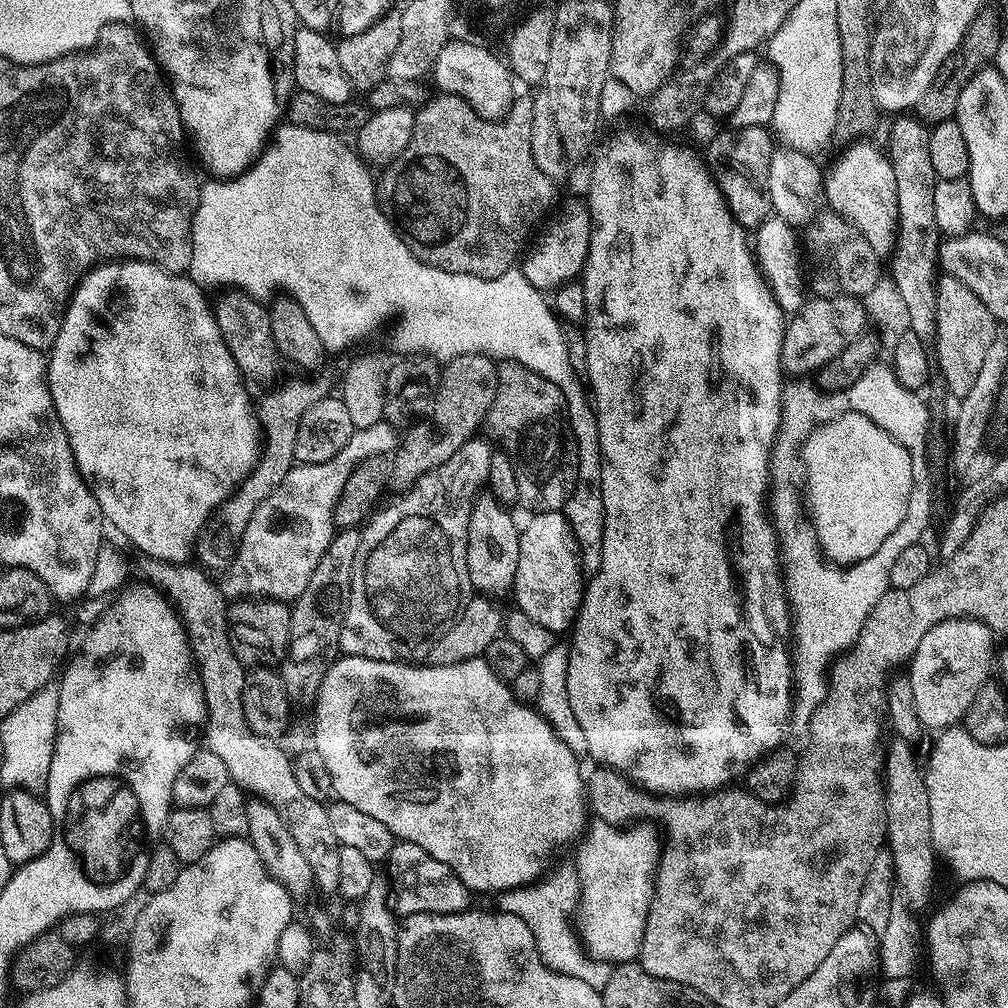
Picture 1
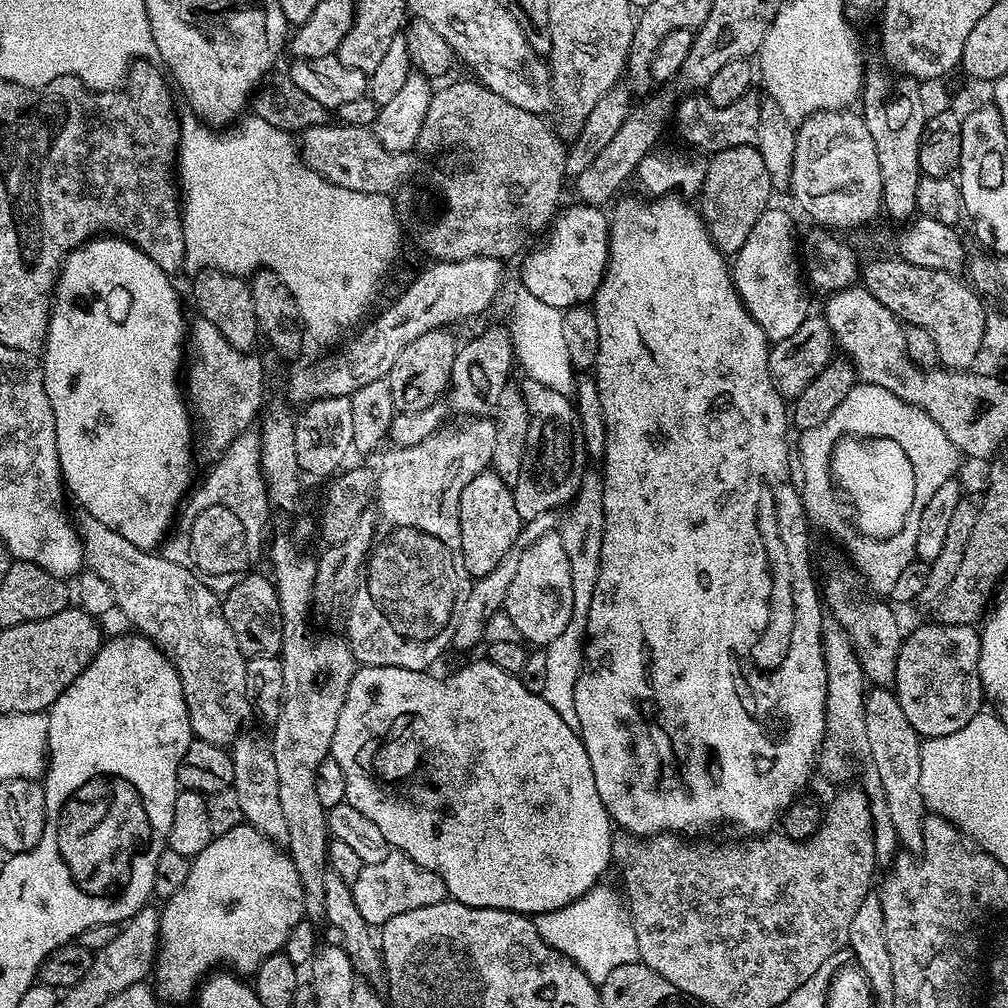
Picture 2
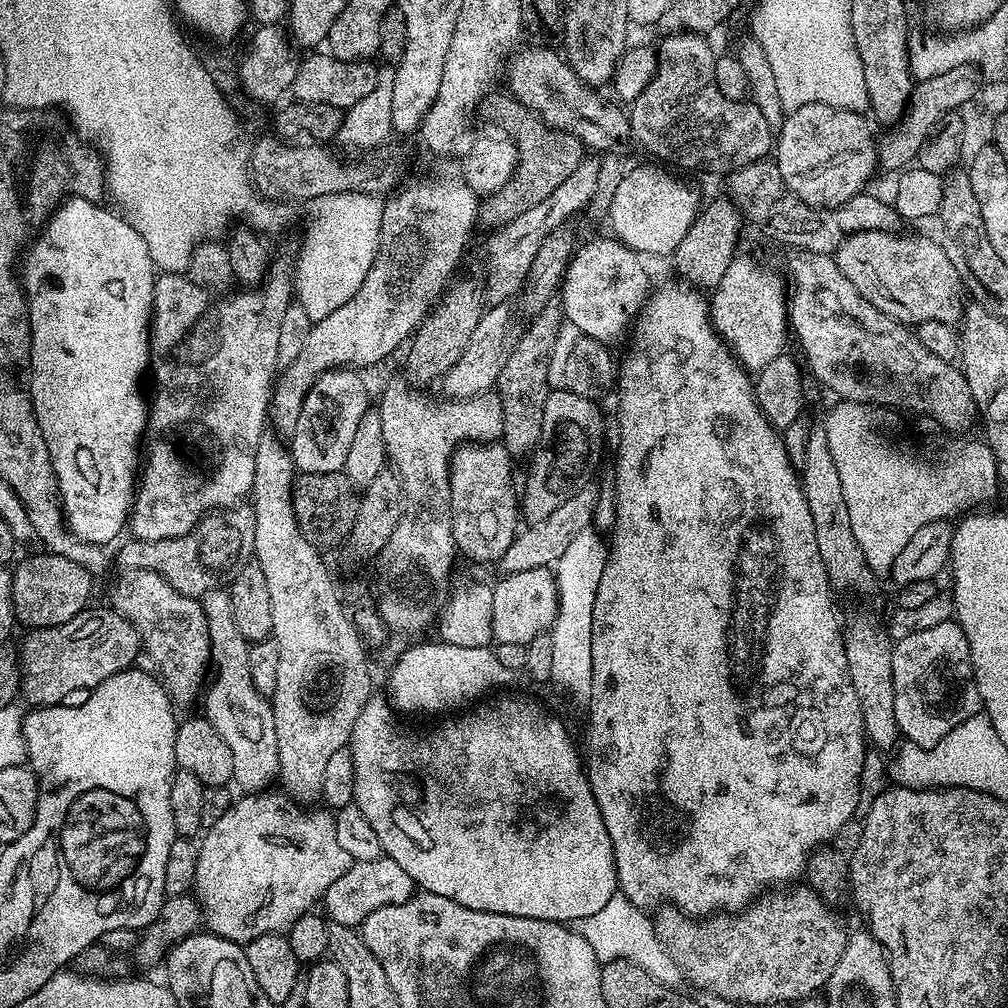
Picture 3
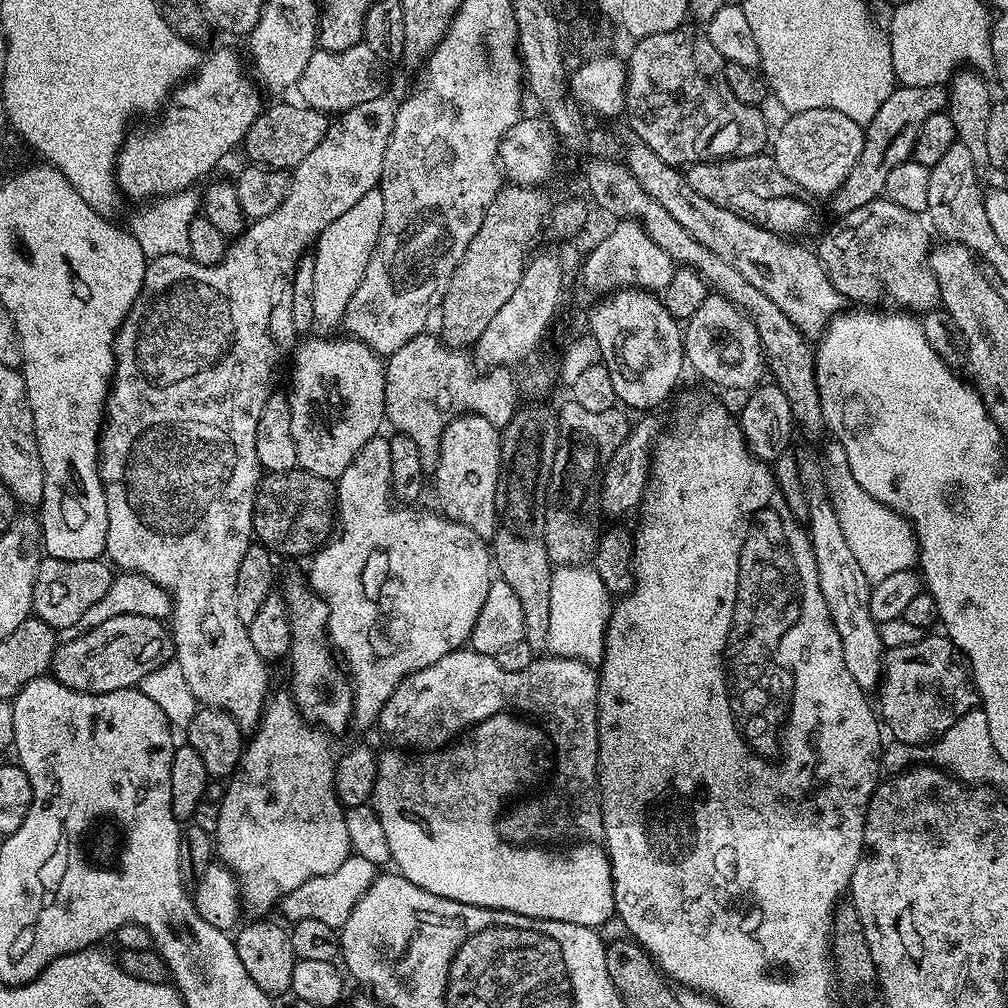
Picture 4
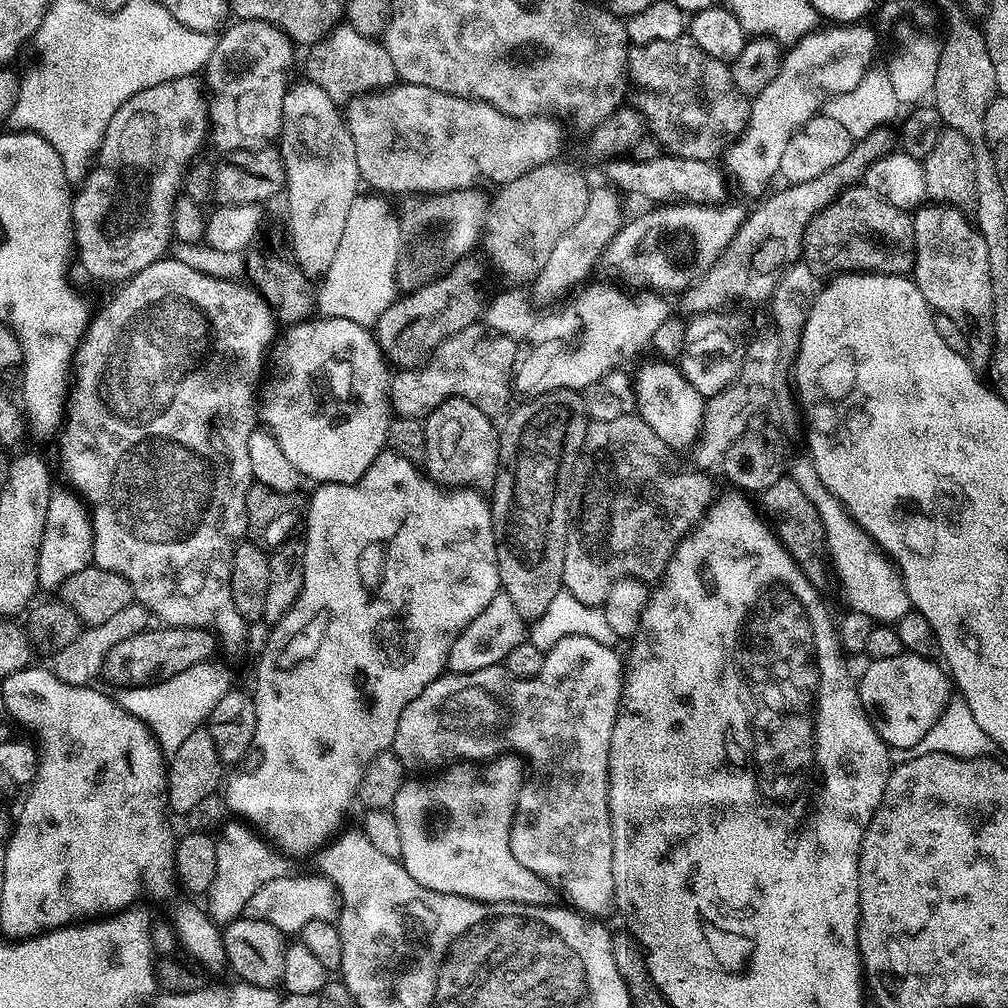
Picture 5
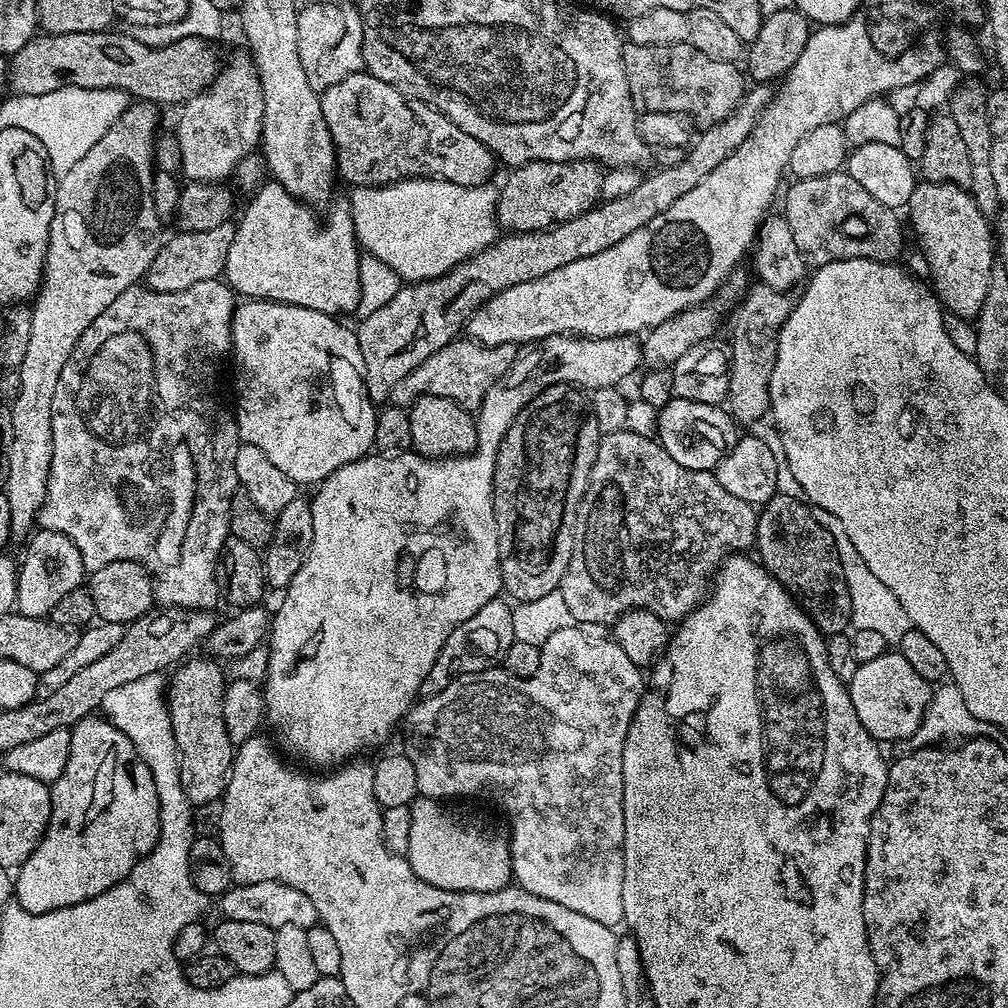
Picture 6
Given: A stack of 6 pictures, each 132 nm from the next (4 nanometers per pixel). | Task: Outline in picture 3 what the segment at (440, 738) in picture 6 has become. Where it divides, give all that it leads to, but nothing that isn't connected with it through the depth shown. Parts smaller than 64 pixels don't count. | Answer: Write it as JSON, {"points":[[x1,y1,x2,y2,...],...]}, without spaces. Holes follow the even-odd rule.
{"points":[[443,642,435,643,416,644,413,648,406,649,392,668,392,681,388,684,389,690,392,691,391,703,401,713,404,711,452,714,457,710,467,709,471,705,468,703,478,699,483,692,514,680,514,673,506,670,502,662,498,662,491,647,471,648]]}

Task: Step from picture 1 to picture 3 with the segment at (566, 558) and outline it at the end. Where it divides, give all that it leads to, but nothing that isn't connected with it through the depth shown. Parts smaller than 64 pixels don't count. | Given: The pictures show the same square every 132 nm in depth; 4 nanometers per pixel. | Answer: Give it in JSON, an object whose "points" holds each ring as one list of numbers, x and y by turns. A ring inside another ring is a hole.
{"points":[[535,568,510,572,499,577,501,580,492,588,492,639,496,644,518,642,528,644,534,638,545,635,556,620,558,610,558,590,555,575,548,568]]}

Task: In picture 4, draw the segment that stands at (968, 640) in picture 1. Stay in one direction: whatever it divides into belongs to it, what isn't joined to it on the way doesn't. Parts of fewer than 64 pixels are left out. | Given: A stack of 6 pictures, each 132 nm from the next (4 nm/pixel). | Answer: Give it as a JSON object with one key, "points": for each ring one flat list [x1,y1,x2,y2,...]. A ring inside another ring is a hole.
{"points":[[925,635,914,646,893,648,887,653,884,675,878,685,878,712,883,727,892,731,893,741,927,745,950,730,962,714,977,707,976,683,972,681,972,669,964,653,952,645,947,635,939,635]]}

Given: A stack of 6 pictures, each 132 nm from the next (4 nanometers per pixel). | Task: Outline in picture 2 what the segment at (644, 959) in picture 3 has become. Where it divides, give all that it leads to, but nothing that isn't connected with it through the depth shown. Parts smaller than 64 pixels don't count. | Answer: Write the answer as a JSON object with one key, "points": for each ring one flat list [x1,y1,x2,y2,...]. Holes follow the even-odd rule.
{"points":[[607,882,598,883,582,898,578,898,553,912,541,912,534,920,538,934,542,934,544,941,554,950,558,950,560,955,575,962,582,970,582,974,586,974,586,978,590,978,590,982,597,986,606,982,607,976,613,970,618,970,618,966,635,964,640,959,638,938,634,934,632,918,628,915,621,893,617,889,616,892]]}

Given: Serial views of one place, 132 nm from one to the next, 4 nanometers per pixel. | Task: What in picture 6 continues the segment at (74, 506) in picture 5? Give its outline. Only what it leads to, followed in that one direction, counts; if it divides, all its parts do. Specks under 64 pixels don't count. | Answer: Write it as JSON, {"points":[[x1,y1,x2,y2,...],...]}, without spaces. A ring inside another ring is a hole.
{"points":[[36,530,27,541,28,549,24,552,24,561,19,561,16,574,15,611,22,616,47,617,70,594,70,590,81,587,86,580,86,569,78,546,66,538,66,534]]}

